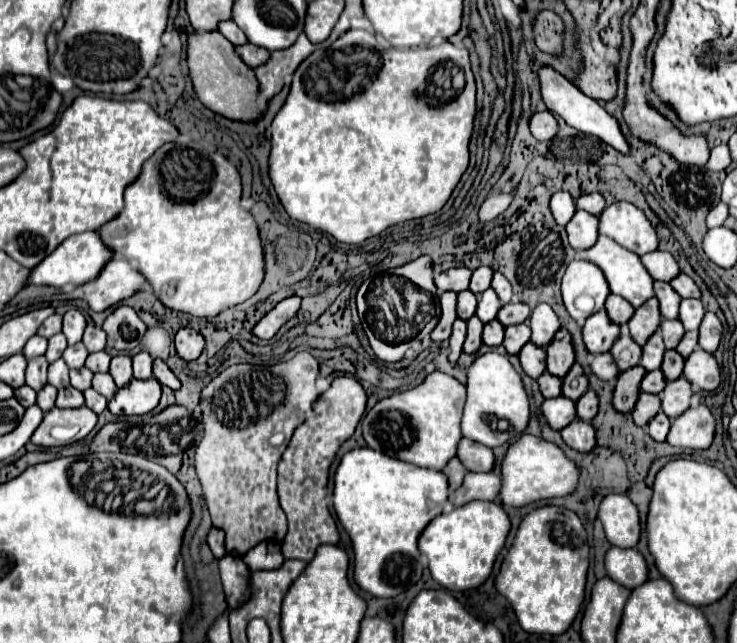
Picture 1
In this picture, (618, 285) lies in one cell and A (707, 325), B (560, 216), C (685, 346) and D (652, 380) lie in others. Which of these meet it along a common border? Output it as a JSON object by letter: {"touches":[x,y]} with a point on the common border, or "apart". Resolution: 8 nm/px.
{"A":"apart","B":"apart","C":"apart","D":"apart"}

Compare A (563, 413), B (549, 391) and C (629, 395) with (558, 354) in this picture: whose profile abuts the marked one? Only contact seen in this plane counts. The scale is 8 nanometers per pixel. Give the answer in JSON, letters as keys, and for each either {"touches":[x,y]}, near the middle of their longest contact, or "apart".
{"A":"apart","B":{"touches":[553,375]},"C":"apart"}

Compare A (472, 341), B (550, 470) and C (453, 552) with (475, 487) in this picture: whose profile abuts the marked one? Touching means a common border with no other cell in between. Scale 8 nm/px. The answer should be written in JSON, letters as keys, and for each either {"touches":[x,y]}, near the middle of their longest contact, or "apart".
{"A":"apart","B":{"touches":[498,488]},"C":{"touches":[472,501]}}

